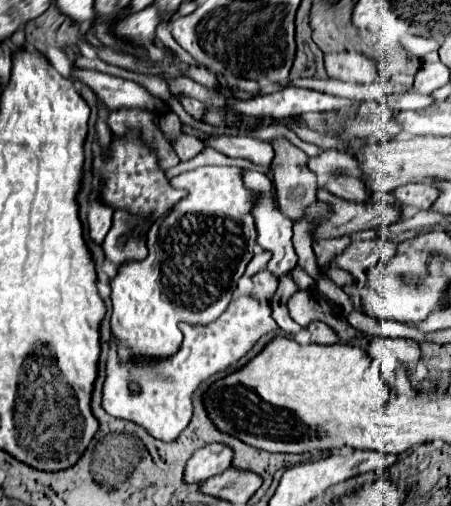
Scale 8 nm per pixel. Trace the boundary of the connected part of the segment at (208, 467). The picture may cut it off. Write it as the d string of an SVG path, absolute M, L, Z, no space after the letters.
M220 443L206 445L204 449L198 449L184 469L184 483L204 483L206 479L224 473L230 467L232 461L232 449Z

